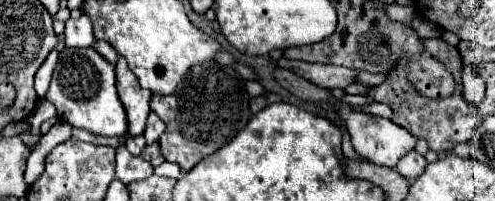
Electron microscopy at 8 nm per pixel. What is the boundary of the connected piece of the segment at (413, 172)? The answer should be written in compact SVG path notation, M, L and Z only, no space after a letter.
M413 149L397 163L395 169L399 169L399 173L403 173L407 179L417 179L425 167L427 167L427 159Z

